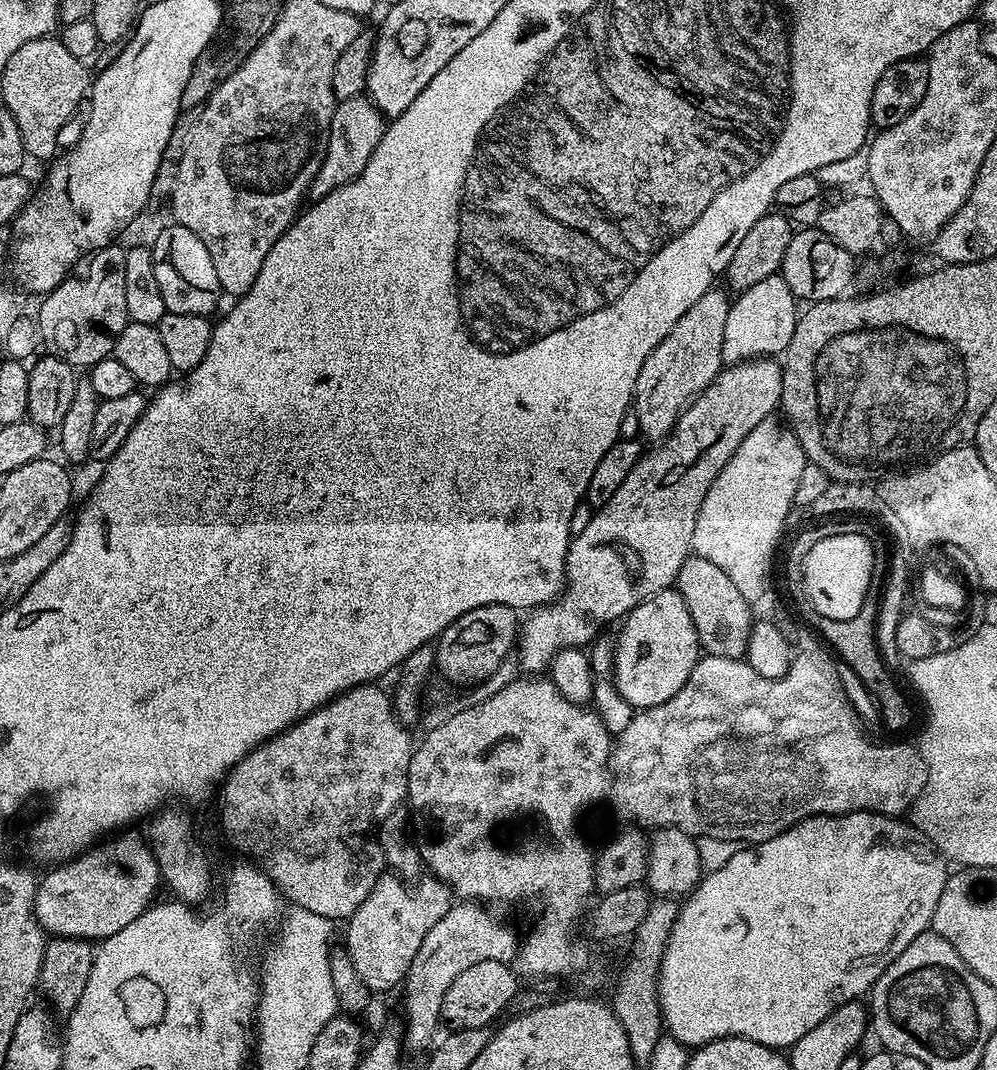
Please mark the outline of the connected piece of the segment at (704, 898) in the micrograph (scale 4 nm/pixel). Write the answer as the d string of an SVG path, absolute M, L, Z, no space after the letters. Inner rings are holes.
M848 812L844 816L810 816L800 824L795 824L788 832L778 834L774 838L764 840L755 846L741 847L741 852L736 852L721 868L716 868L712 873L705 875L700 883L696 885L696 889L681 903L680 913L672 927L670 938L666 942L666 950L664 956L660 959L660 974L658 977L658 995L660 998L660 1014L664 1018L664 1026L667 1035L673 1036L679 1044L684 1045L689 1050L701 1048L703 1044L709 1044L715 1040L721 1040L727 1036L737 1036L738 1038L746 1038L750 1042L758 1042L767 1048L777 1050L791 1049L793 1044L798 1042L798 1038L810 1034L810 1030L814 1030L814 1026L818 1026L818 1022L826 1022L826 1018L830 1018L830 1014L834 1014L834 1010L843 1004L851 1004L859 1001L861 998L867 997L871 993L872 987L878 982L878 978L888 969L890 962L894 962L894 958L898 958L898 954L902 954L902 950L906 950L906 946L910 946L910 942L914 942L914 938L918 938L918 934L922 934L932 923L932 915L938 906L938 898L942 898L942 890L946 886L950 875L949 861L941 856L935 846L926 838L926 834L922 834L916 829L915 824L904 818L895 816L883 816L881 812Z

